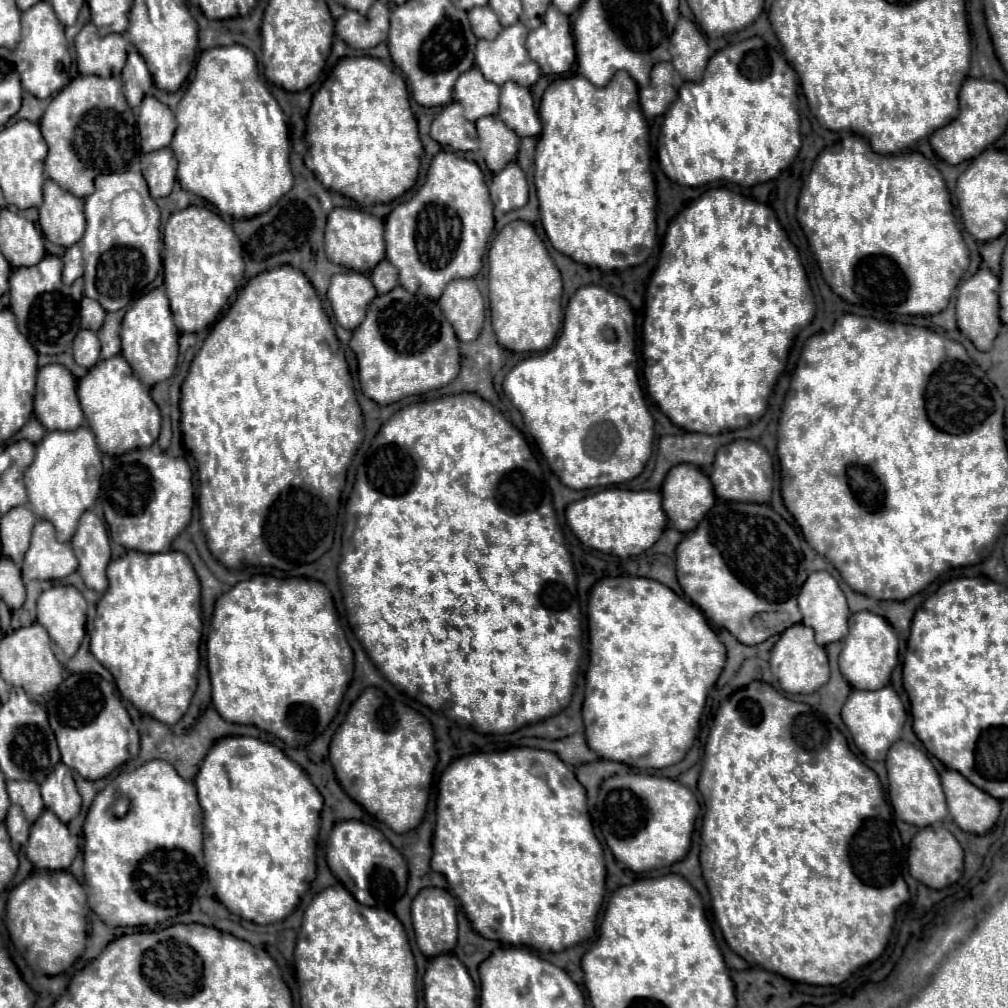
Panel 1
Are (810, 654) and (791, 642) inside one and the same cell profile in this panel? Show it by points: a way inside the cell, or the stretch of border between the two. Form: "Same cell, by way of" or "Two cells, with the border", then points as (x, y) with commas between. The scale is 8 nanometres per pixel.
Same cell, by way of (801, 652)

